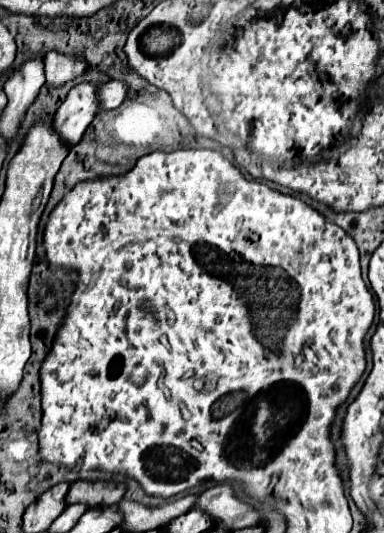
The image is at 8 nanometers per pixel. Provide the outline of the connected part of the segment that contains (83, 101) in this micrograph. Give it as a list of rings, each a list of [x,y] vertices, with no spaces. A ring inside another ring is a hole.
[[[80,83],[68,93],[66,101],[58,107],[52,121],[52,129],[60,135],[66,147],[72,147],[80,141],[82,133],[86,131],[86,127],[90,125],[92,117],[98,111],[94,91],[96,85]]]

